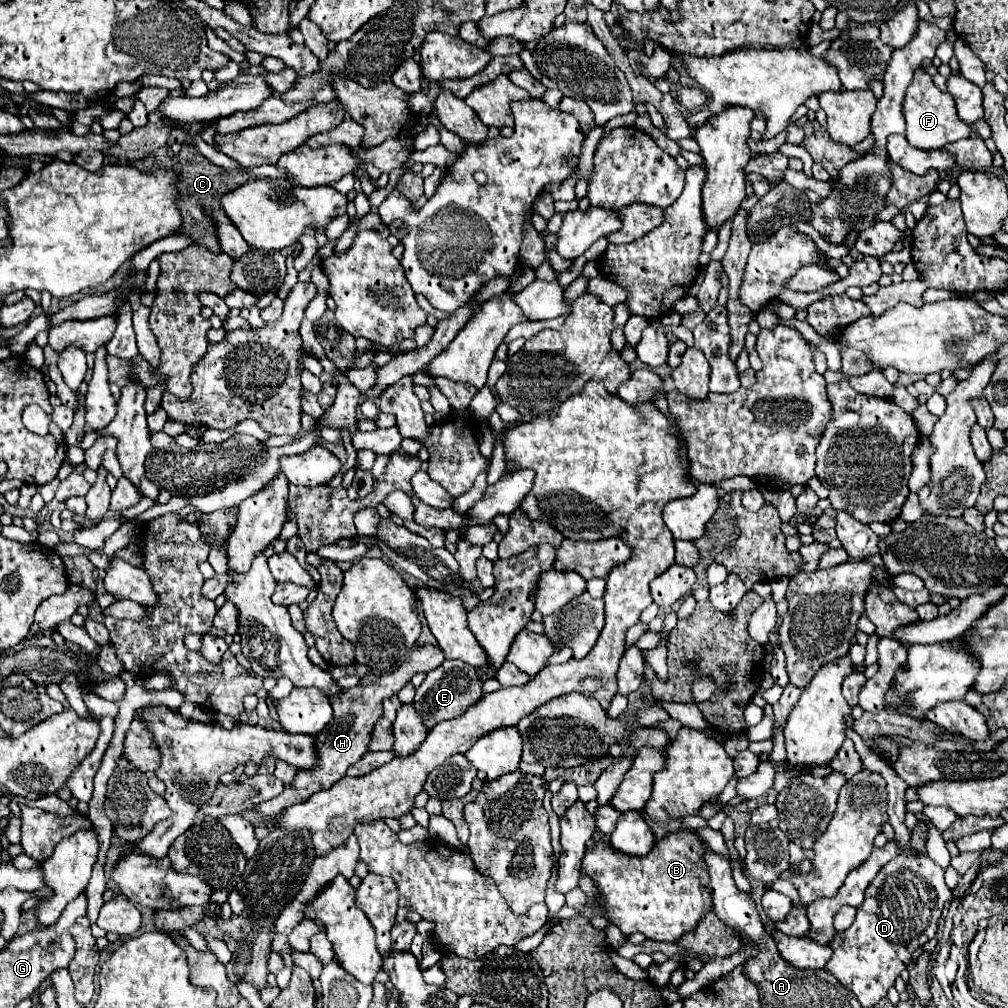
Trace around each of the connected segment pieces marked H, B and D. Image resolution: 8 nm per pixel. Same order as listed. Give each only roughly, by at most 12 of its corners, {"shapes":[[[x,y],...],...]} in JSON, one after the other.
{"shapes":[[[416,647],[384,675],[364,675],[332,701],[316,735],[318,767],[298,771],[264,815],[330,789],[368,751],[382,701],[444,661]],[[694,831],[646,857],[594,843],[582,873],[626,935],[676,943],[714,909]],[[860,741],[888,783],[902,853],[870,881],[826,963],[864,1007],[886,997],[936,935],[952,891],[944,869],[910,853],[908,785]]]}

